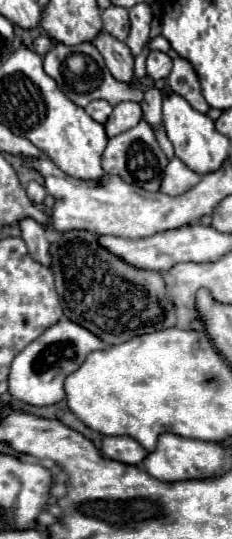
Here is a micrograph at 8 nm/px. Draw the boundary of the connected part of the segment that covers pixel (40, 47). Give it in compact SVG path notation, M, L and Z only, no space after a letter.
M37 36L33 40L33 50L37 50L37 54L41 56L45 56L51 50L51 46L53 46L53 40L49 36Z

